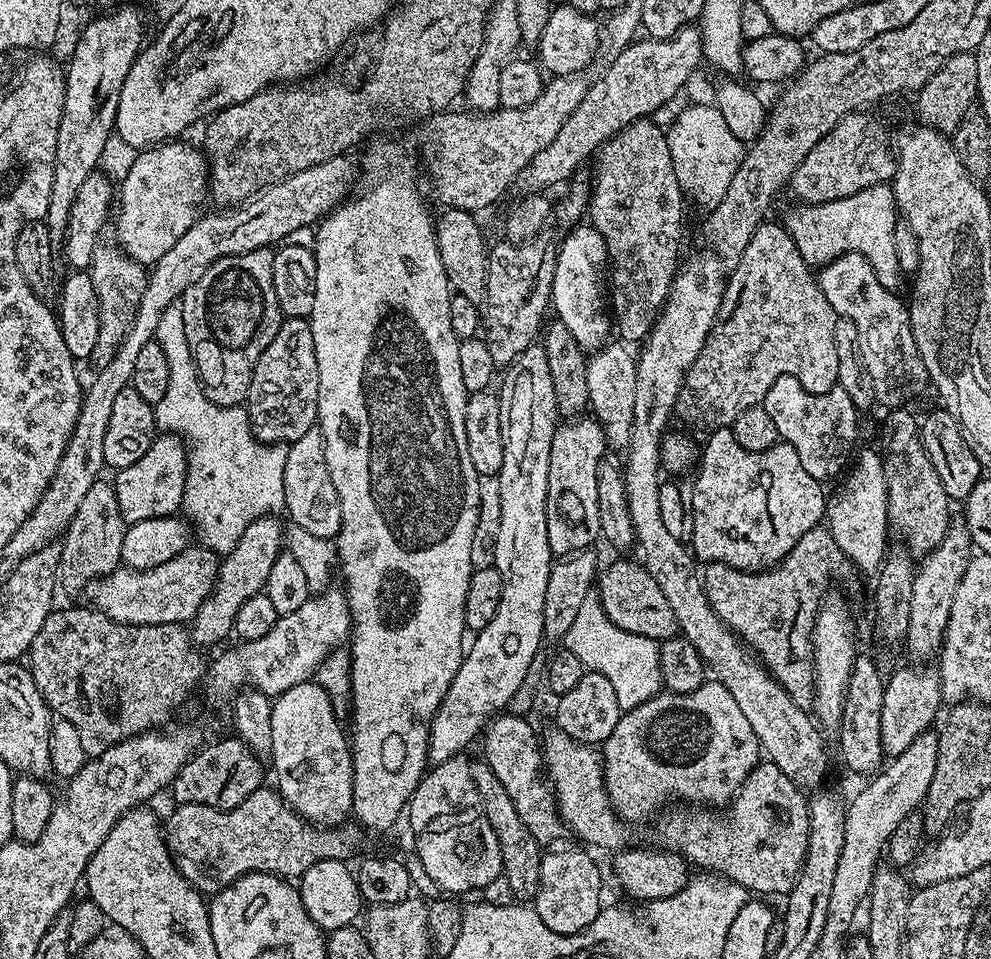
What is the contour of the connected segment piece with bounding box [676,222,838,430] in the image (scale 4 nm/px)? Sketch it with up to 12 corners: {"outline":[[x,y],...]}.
{"outline":[[779,223],[726,280],[676,412],[726,428],[838,384],[836,311]]}

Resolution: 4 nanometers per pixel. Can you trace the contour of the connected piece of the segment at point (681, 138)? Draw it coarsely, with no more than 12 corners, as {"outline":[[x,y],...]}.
{"outline":[[715,105],[684,108],[666,132],[674,174],[715,206],[745,145]]}

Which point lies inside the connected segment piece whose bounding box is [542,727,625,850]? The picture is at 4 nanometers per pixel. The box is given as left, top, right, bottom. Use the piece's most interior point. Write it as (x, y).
(576, 770)

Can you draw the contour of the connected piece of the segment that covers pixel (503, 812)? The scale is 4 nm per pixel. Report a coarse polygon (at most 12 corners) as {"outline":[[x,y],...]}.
{"outline":[[482,758],[471,766],[502,874],[517,901],[538,890],[542,845]]}

